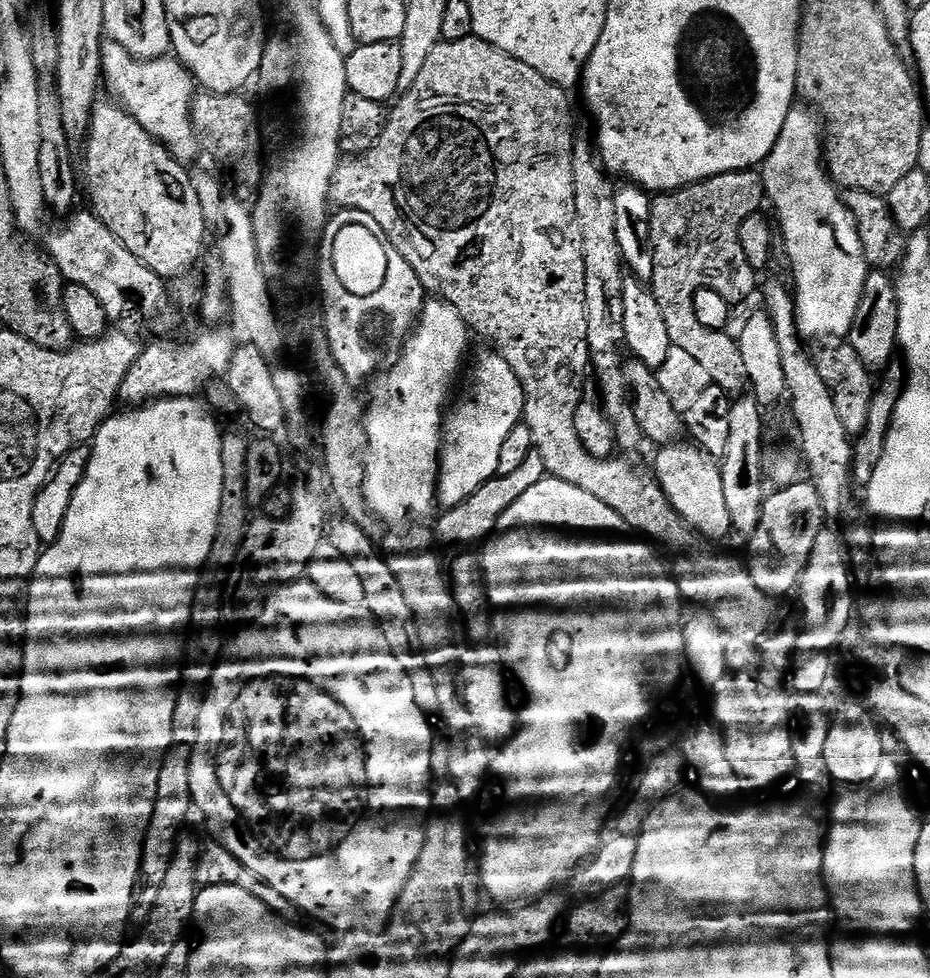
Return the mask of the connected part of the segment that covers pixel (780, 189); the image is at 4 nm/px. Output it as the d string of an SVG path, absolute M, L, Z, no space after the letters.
M808 116L802 117L800 128L796 122L789 123L778 138L772 153L764 159L762 179L767 199L770 204L772 200L781 222L784 223L784 248L788 251L792 276L796 279L794 299L797 330L805 341L824 342L829 338L847 337L860 296L864 293L864 285L870 279L870 267L864 258L864 247L860 241L860 231L856 229L856 221L848 213L848 208L826 171L822 159L822 128L813 120Z

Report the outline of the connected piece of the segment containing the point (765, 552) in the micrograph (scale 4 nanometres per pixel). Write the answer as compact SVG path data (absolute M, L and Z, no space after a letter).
M799 480L784 488L779 488L765 497L759 514L755 532L748 538L748 569L754 584L770 598L777 598L792 591L799 585L801 570L812 553L814 542L823 531L826 513L814 485L808 480Z

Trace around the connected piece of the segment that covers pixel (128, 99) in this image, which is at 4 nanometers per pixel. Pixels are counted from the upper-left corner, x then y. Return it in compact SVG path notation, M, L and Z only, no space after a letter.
M108 42L101 47L100 66L103 83L107 90L112 91L111 99L132 115L149 135L160 141L175 160L189 162L198 155L198 145L191 128L194 77L179 59L138 60L122 46Z

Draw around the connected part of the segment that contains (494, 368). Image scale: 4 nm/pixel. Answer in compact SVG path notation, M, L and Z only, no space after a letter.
M495 350L487 351L476 360L464 397L456 405L453 403L444 417L440 476L436 479L436 499L444 510L458 506L497 475L502 444L524 414L523 389L513 370Z

